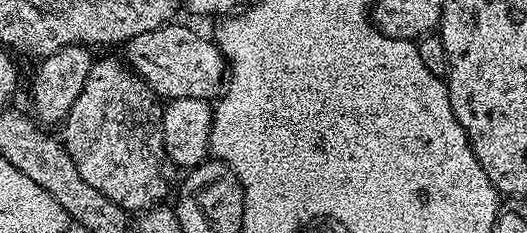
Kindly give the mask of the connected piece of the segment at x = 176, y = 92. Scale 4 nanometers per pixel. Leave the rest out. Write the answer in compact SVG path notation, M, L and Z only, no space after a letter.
M169 21L154 29L152 42L152 92L161 100L202 99L212 101L219 96L226 82L224 54L211 38L203 39L177 21Z

